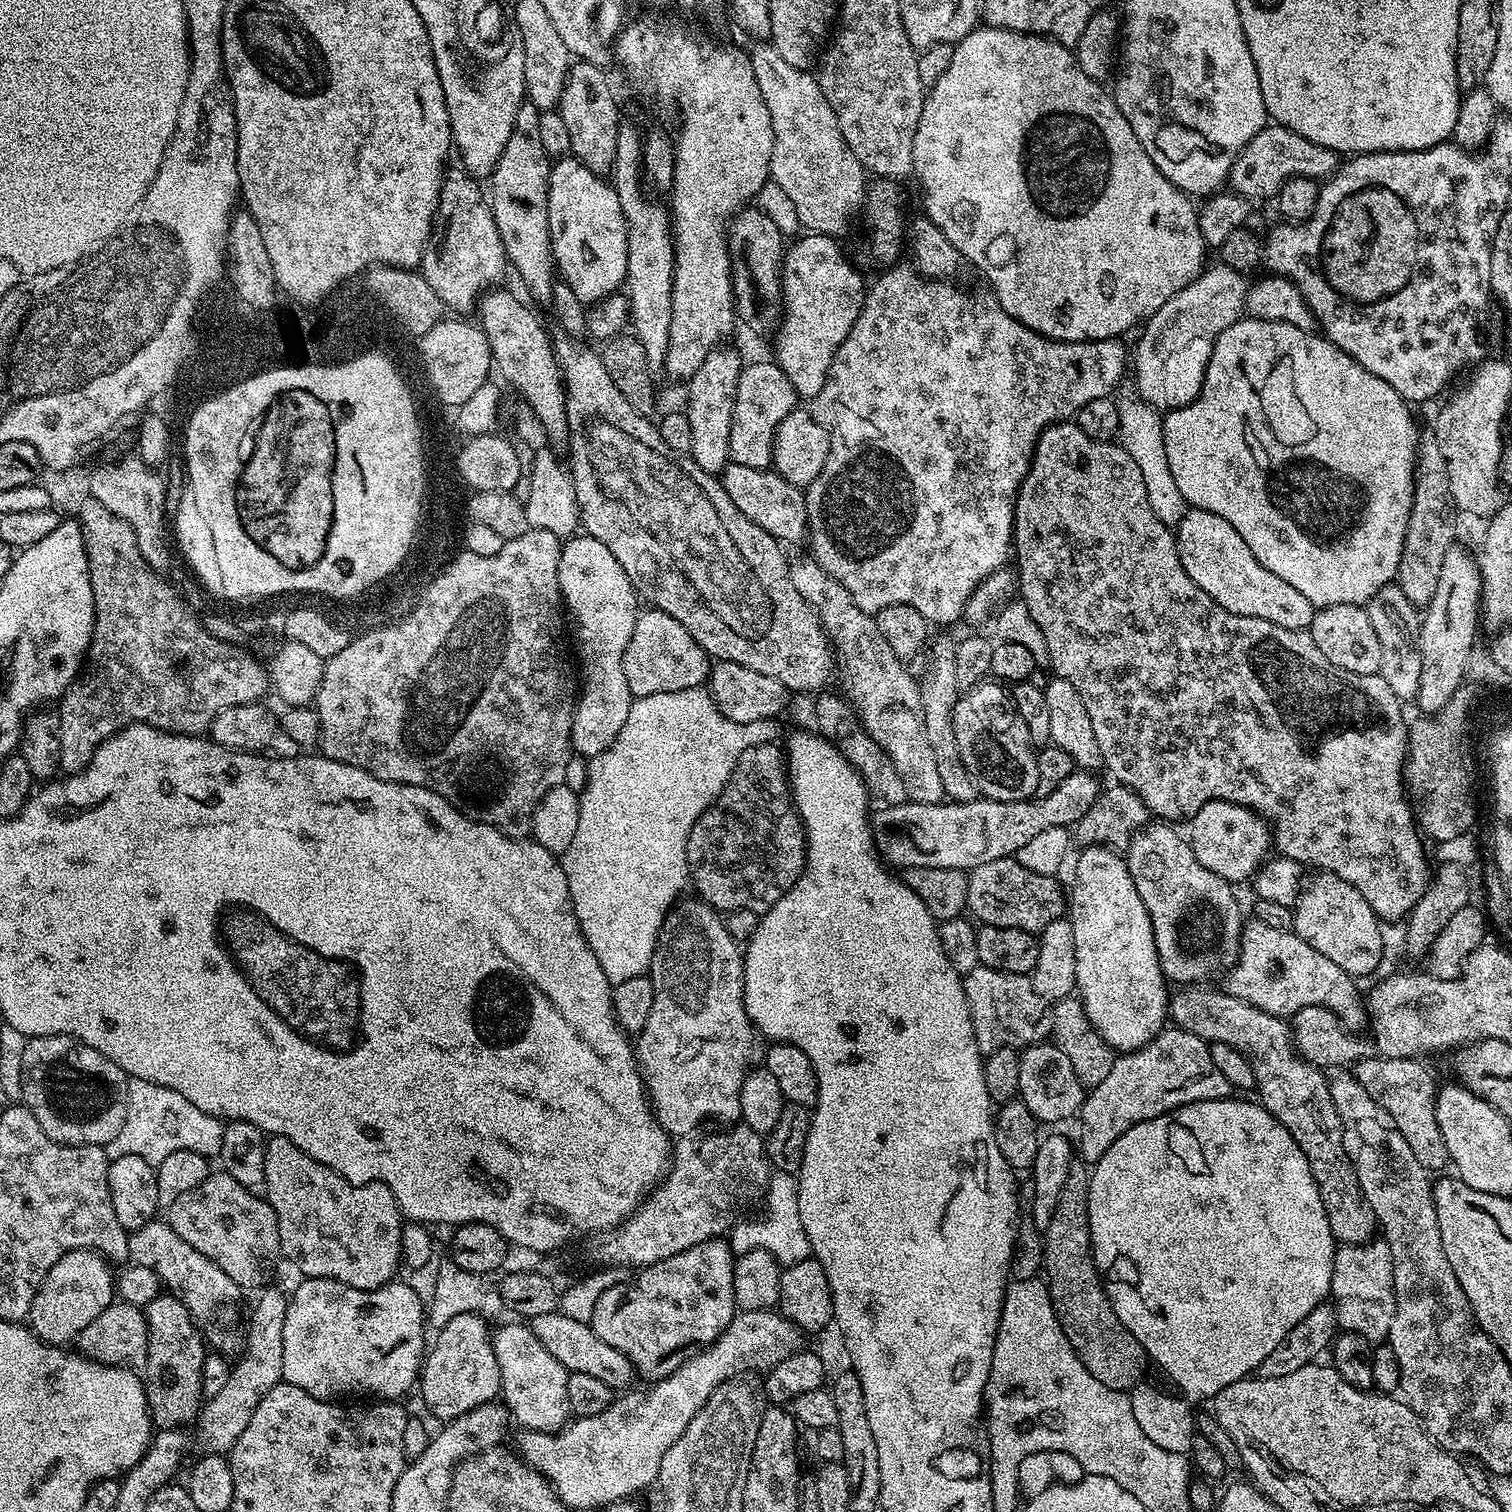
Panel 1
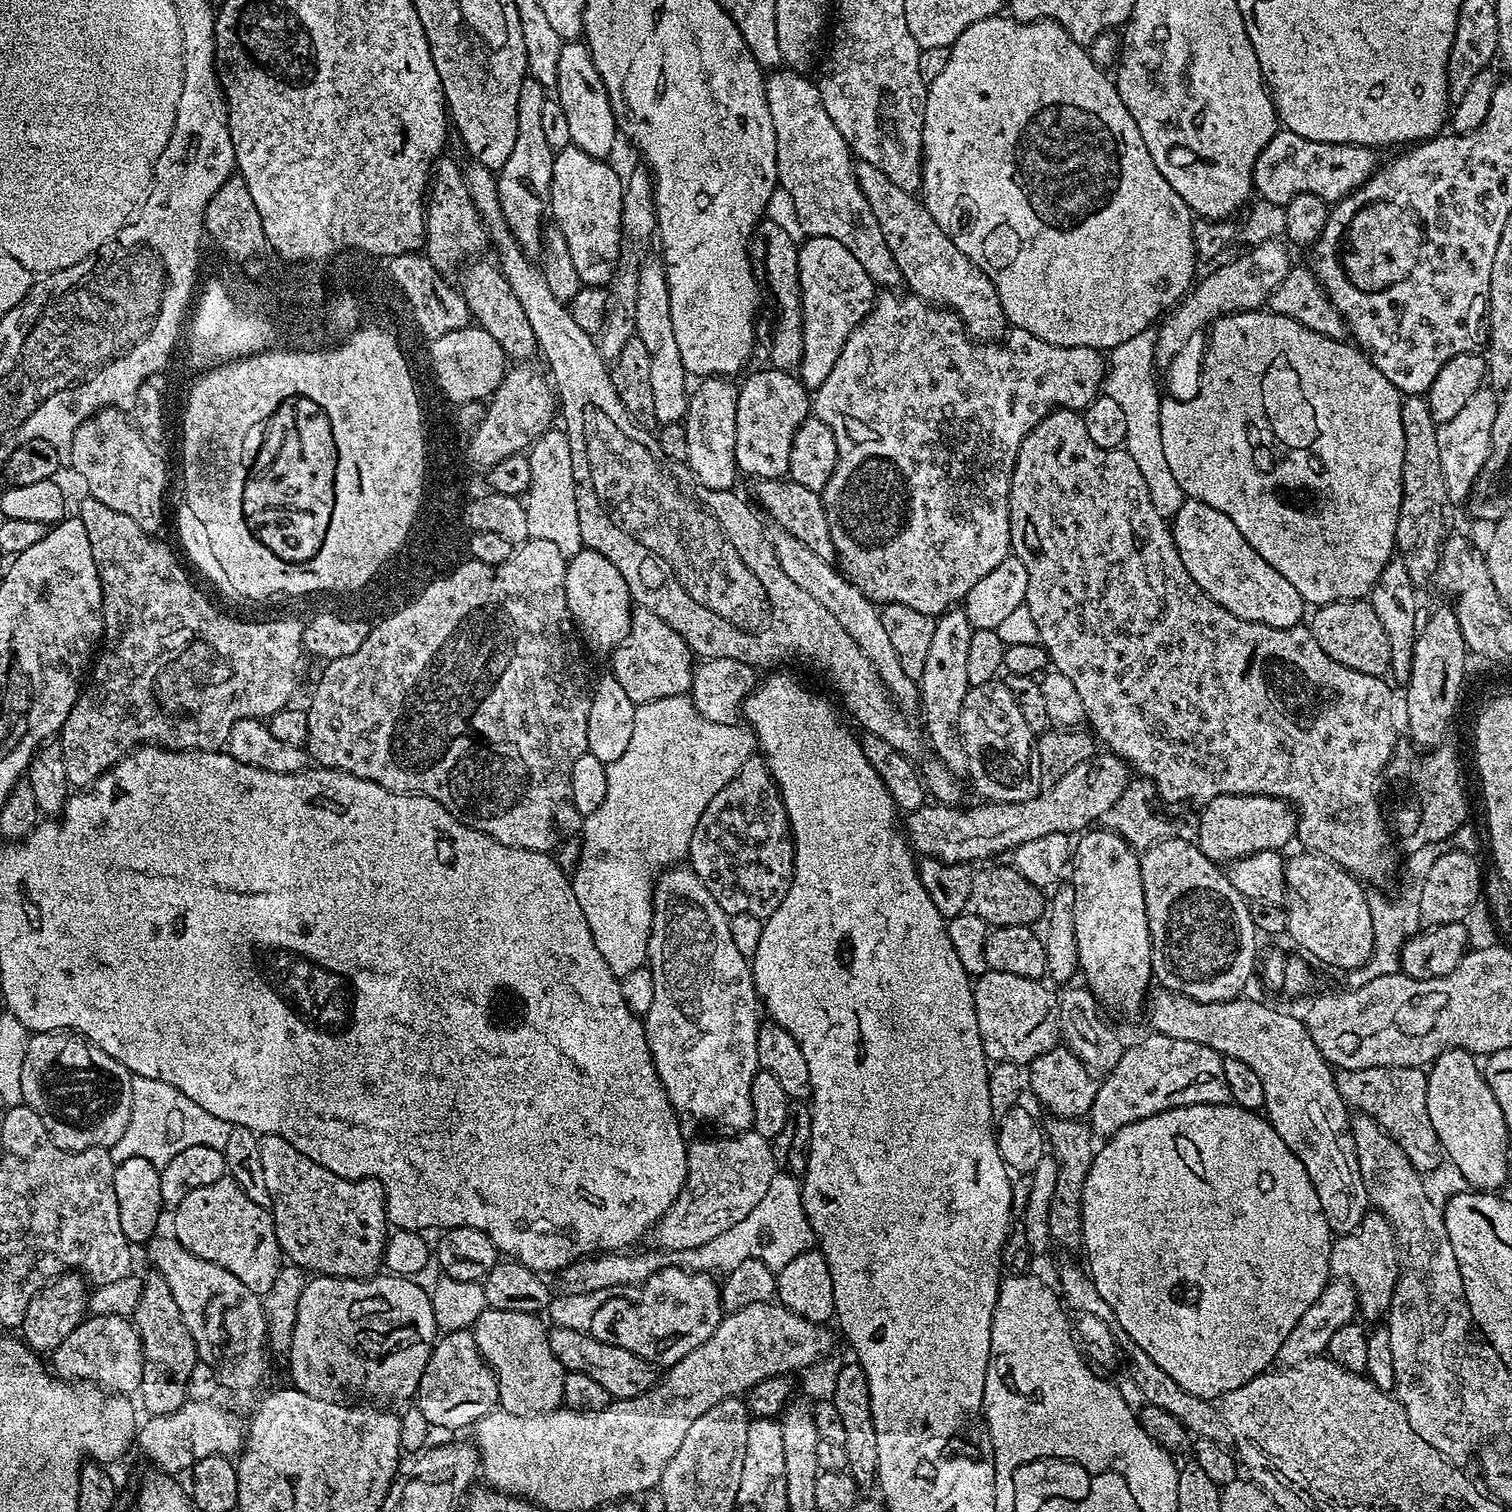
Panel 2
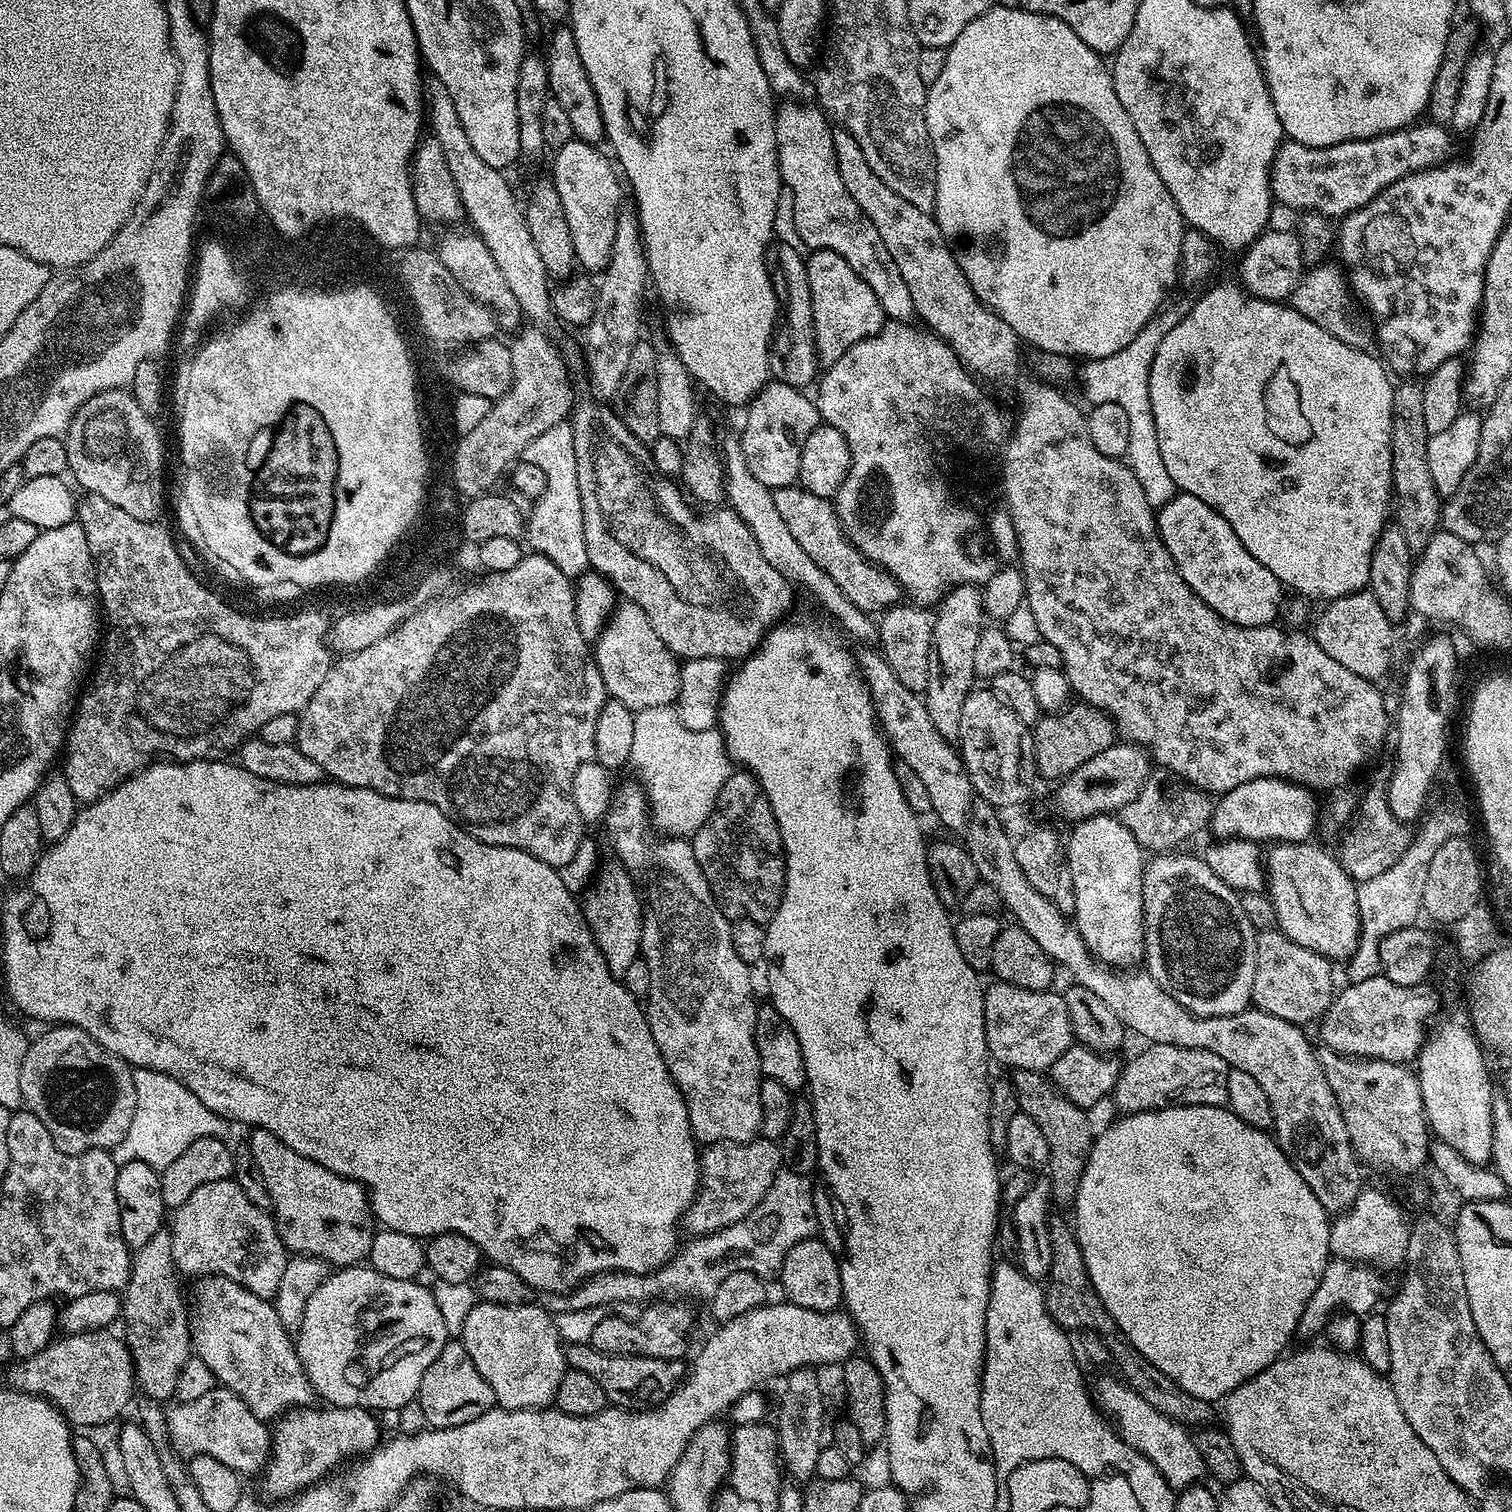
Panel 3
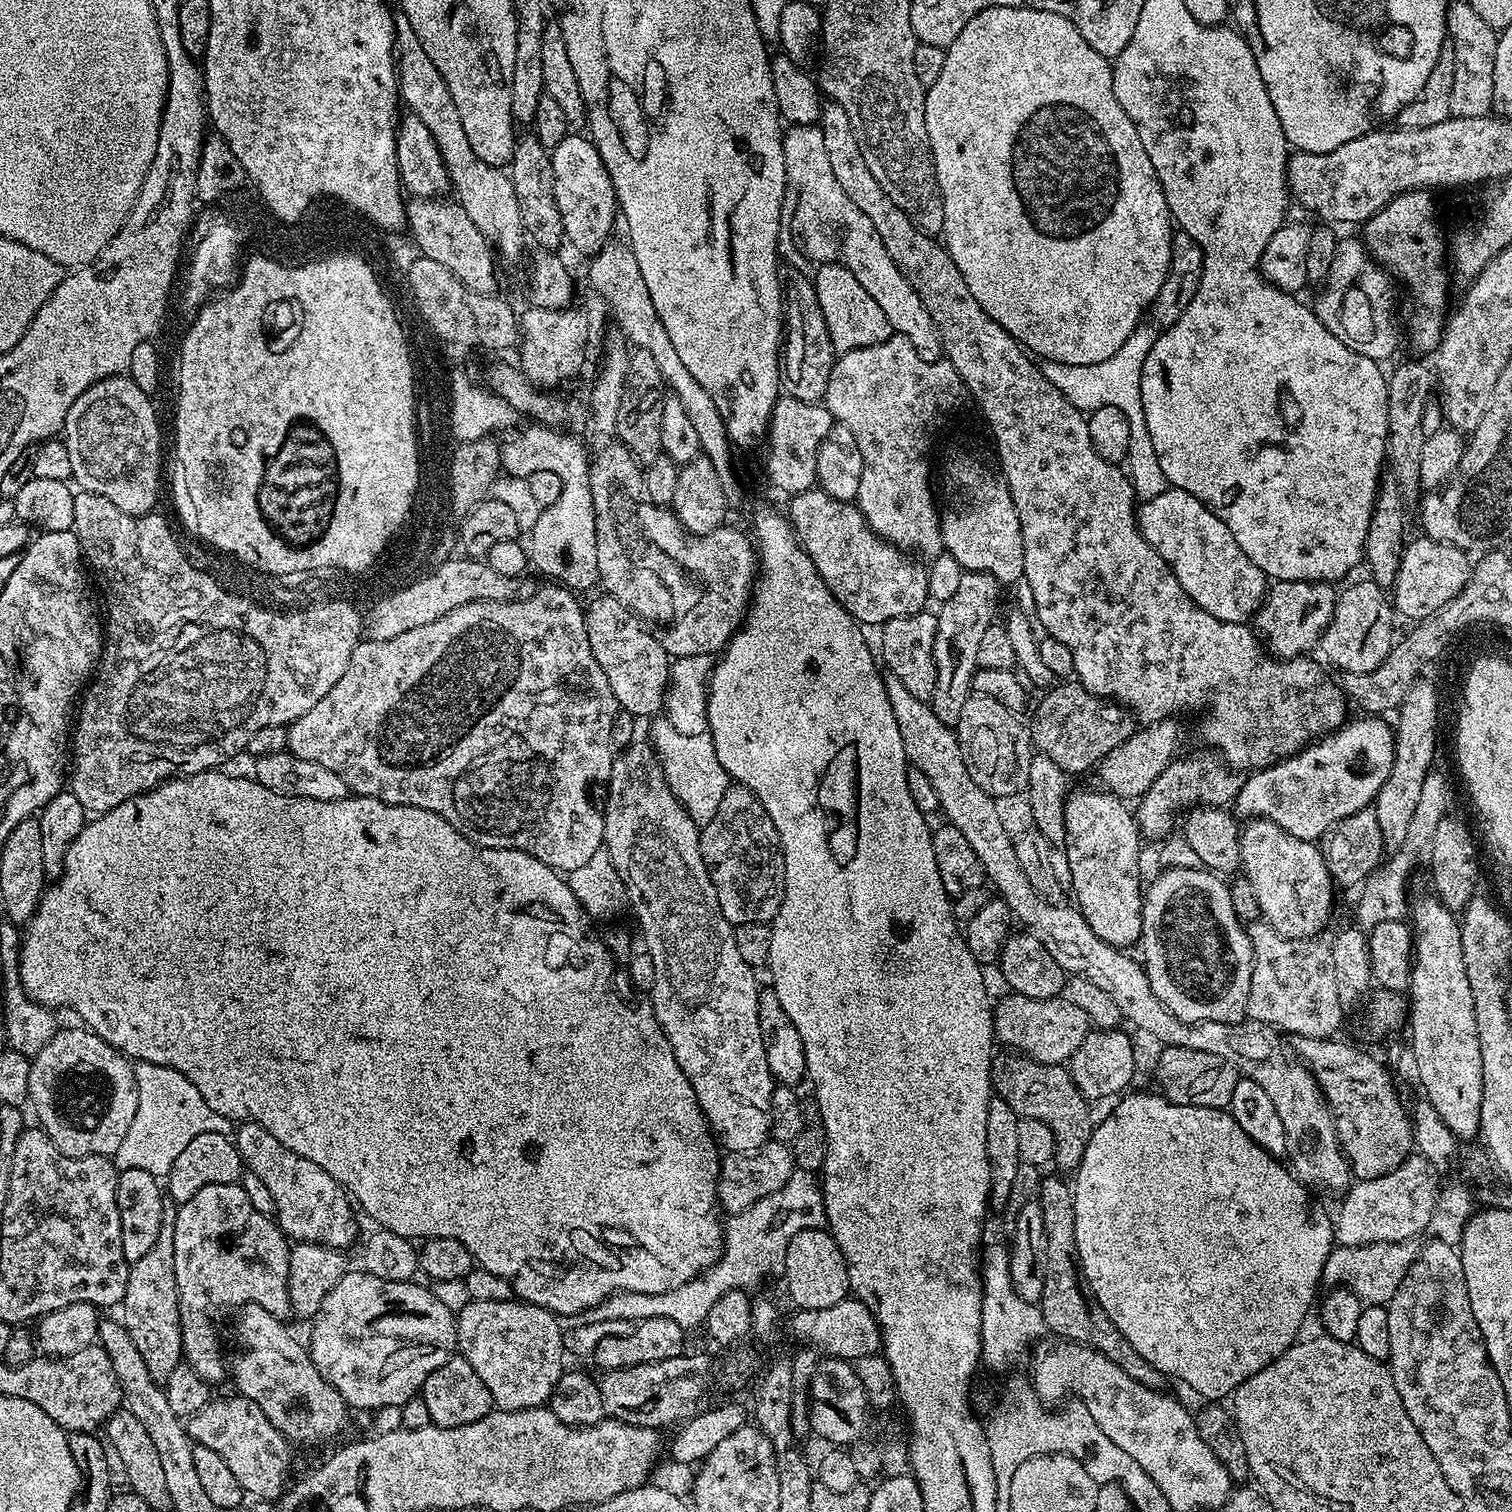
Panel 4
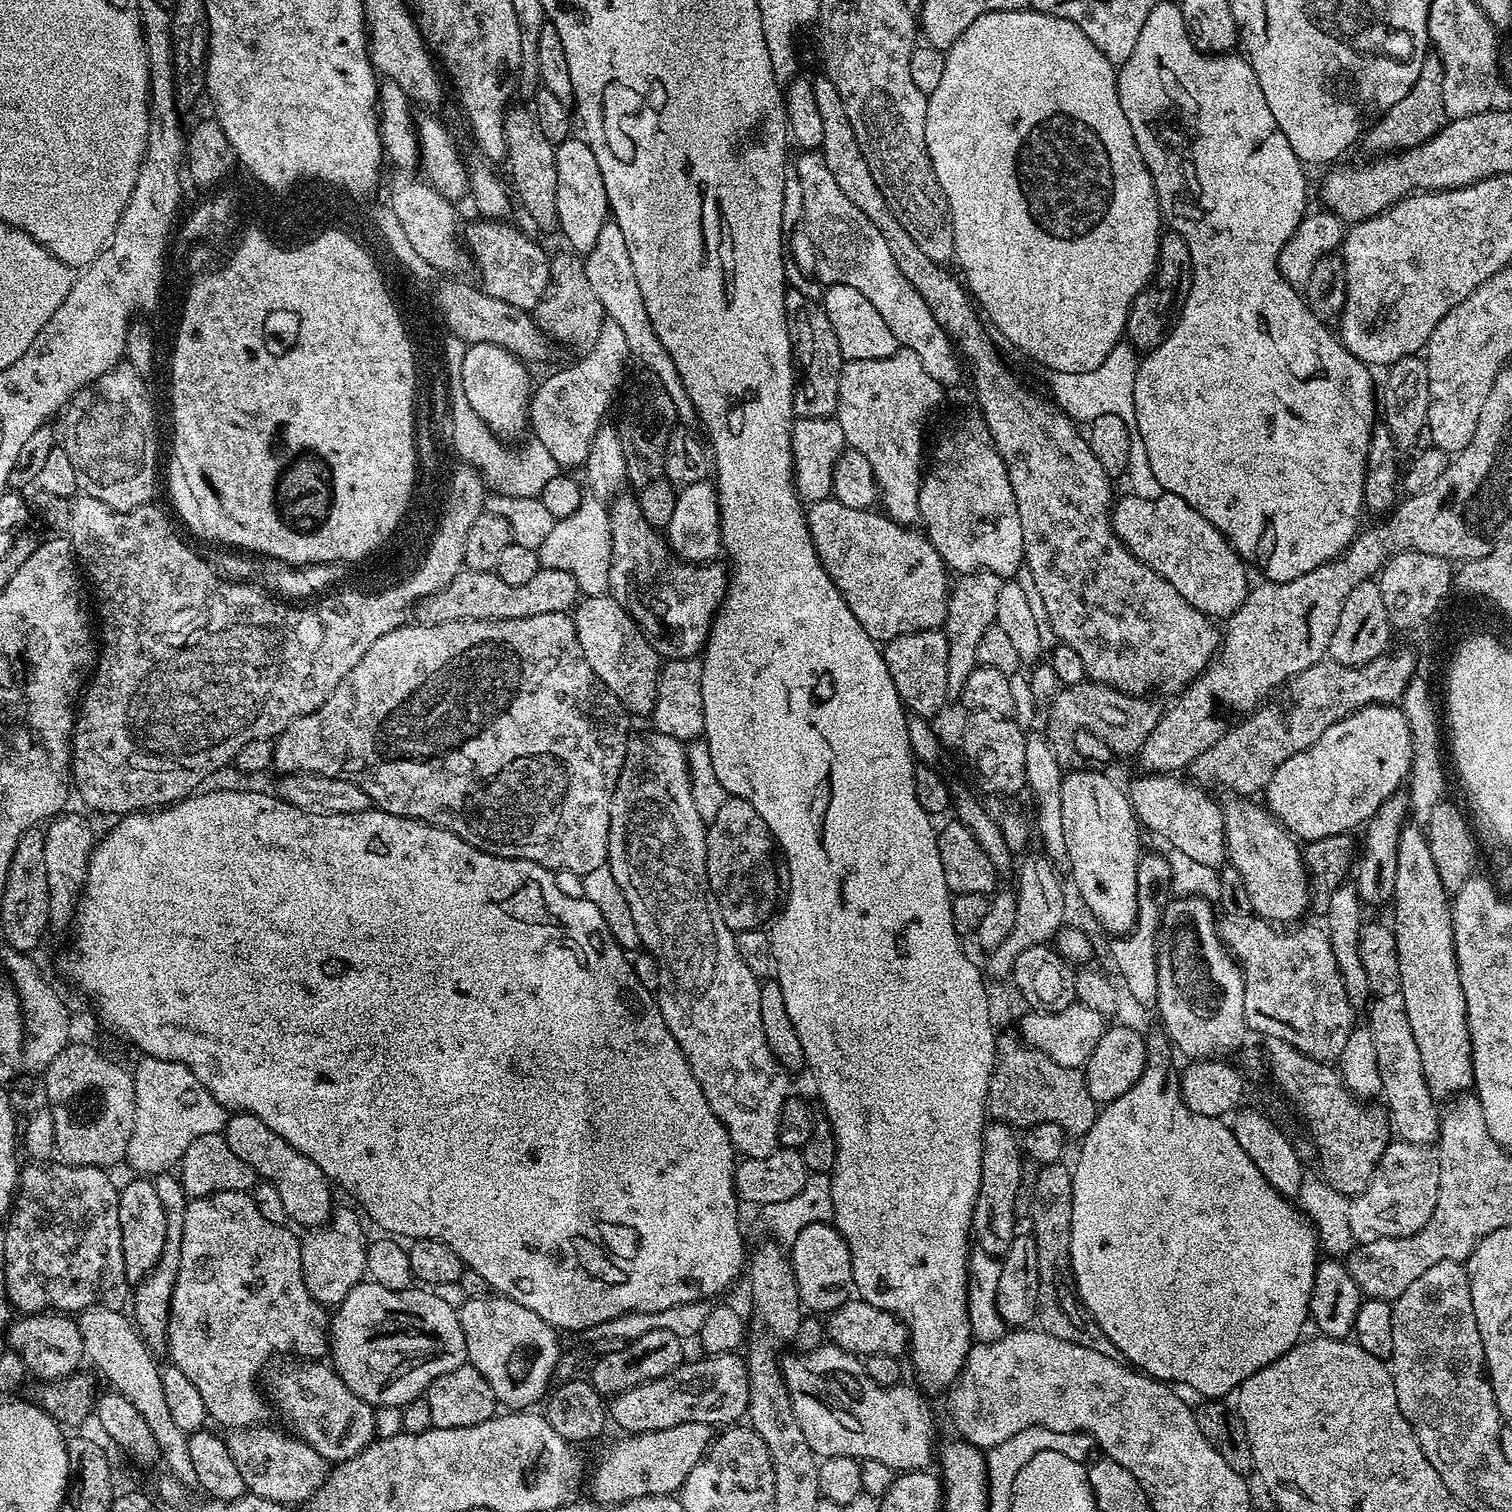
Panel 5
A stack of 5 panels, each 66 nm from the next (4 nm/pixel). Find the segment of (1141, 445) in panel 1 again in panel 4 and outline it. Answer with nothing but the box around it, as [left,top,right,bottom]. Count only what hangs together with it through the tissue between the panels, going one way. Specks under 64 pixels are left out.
[1040,326,1170,501]

